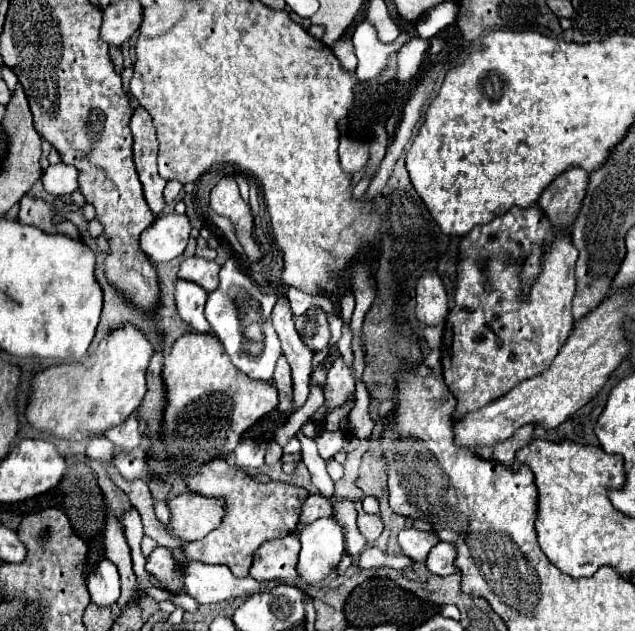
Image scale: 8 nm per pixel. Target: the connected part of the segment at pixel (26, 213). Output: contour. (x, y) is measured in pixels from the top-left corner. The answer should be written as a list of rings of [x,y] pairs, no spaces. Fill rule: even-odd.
[[[28,195],[22,197],[20,215],[18,215],[18,221],[22,225],[38,227],[44,233],[62,233],[62,235],[74,237],[74,241],[80,241],[80,233],[70,221],[64,221],[60,225],[52,225],[52,215],[54,215],[52,207],[46,205],[42,199],[34,199],[34,197],[28,197]]]

